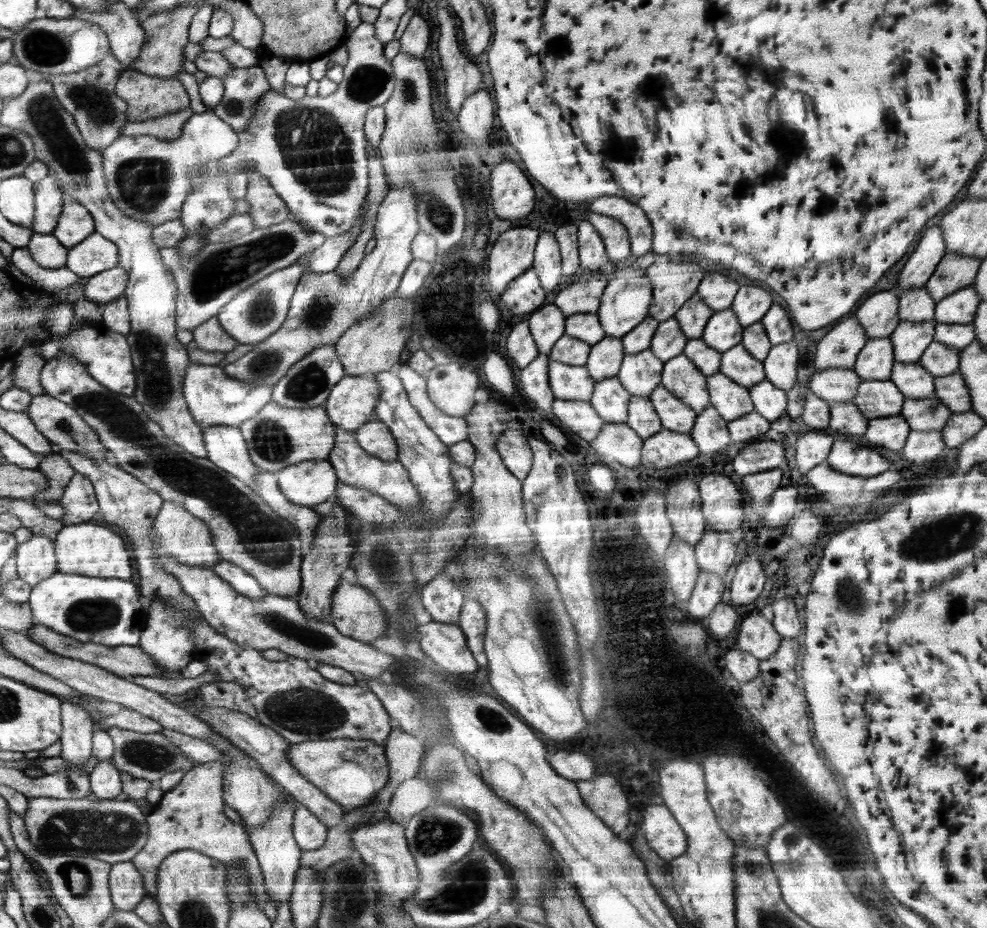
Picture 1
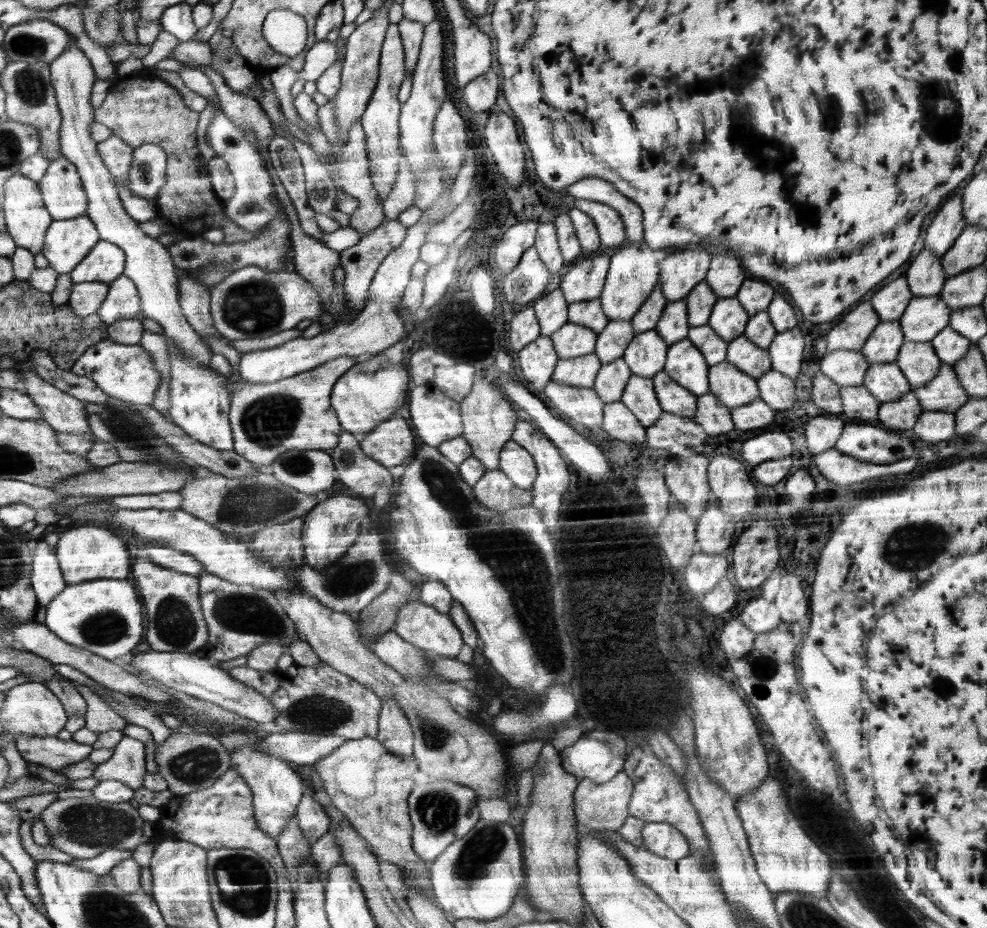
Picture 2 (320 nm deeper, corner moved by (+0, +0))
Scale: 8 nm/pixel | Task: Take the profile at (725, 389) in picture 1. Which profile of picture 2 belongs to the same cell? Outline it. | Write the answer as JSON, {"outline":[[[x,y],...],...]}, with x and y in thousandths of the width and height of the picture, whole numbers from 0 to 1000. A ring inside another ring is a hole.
{"outline":[[[738,389],[718,395],[718,422],[742,442],[769,429],[767,408]]]}

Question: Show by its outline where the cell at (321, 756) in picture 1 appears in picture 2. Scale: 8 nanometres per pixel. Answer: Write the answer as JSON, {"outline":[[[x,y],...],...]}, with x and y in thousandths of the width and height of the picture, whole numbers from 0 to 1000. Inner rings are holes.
{"outline":[[[369,794],[366,796],[351,797],[347,805],[340,806],[334,814],[326,817],[316,825],[324,835],[328,849],[336,866],[353,881],[355,889],[372,907],[373,914],[384,925],[397,929],[406,938],[407,950],[415,956],[426,956],[428,960],[436,962],[437,953],[434,945],[434,932],[419,915],[419,888],[415,886],[415,856],[420,843],[417,835],[425,828],[419,815],[405,815],[397,813],[381,795]]]}

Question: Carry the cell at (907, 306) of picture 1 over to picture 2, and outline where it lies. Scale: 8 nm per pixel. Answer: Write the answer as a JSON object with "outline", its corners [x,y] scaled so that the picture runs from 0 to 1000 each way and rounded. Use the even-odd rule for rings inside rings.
{"outline":[[[937,265],[931,275],[921,284],[917,298],[920,313],[928,320],[952,317],[958,298],[952,287],[952,277],[945,275]]]}

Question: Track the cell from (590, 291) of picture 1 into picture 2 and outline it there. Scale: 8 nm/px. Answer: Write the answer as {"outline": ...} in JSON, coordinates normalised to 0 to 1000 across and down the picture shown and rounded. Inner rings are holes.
{"outline":[[[615,275],[593,278],[568,301],[566,313],[575,328],[602,323],[609,319],[618,280]]]}

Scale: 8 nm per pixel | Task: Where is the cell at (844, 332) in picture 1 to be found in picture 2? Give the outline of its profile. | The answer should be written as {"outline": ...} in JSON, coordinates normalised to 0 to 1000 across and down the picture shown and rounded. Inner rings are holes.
{"outline":[[[875,324],[852,342],[848,351],[837,362],[838,376],[871,377],[883,357],[890,352],[891,343],[881,324]]]}

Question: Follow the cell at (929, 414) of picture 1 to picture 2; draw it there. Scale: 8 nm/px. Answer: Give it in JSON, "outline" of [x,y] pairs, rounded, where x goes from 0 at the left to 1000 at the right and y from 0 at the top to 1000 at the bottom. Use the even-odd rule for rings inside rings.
{"outline":[[[953,391],[950,403],[932,418],[924,419],[936,443],[968,445],[982,427],[971,409],[966,393]]]}

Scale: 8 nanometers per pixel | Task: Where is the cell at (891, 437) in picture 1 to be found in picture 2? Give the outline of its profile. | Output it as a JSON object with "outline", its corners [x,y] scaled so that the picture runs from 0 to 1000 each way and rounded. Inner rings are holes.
{"outline":[[[924,420],[905,433],[896,433],[891,438],[889,450],[902,461],[920,463],[924,461],[935,445],[932,433]]]}

